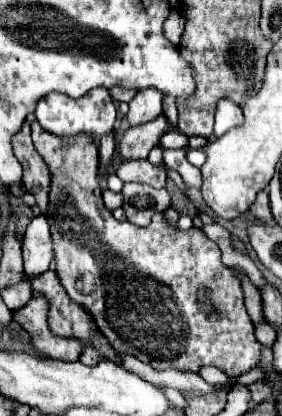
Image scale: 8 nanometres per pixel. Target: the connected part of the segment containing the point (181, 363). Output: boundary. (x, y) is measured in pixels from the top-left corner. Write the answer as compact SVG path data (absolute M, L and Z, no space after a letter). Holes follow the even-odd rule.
M39 122L31 124L31 134L33 134L33 144L35 150L41 154L41 158L49 164L51 174L53 174L53 186L49 192L49 212L45 214L51 226L51 238L53 238L53 248L55 248L55 264L57 264L57 276L61 280L61 286L65 288L67 296L79 304L81 308L85 308L93 320L97 322L99 330L103 332L103 336L109 340L109 344L117 350L117 352L125 352L125 354L133 354L137 356L141 362L149 362L153 368L157 370L165 370L165 368L177 368L177 370L193 370L197 372L201 366L217 366L221 370L225 370L229 376L239 376L249 372L257 362L259 362L259 354L261 354L261 344L255 338L255 326L245 310L245 300L243 300L243 286L241 286L241 278L237 276L235 270L231 270L229 266L225 266L221 262L221 250L219 246L199 230L199 228L191 228L191 230L173 230L169 226L165 226L163 222L163 214L157 214L157 218L153 218L153 222L147 228L139 228L133 226L131 222L119 222L113 218L113 214L105 208L103 200L101 200L101 190L99 190L99 154L97 154L97 146L93 146L93 142L89 142L89 138L57 138L53 134L45 134L45 130L41 130ZM199 290L207 290L207 302L213 302L221 308L223 316L219 320L209 318L203 314L203 310L199 310L197 304L197 292Z

